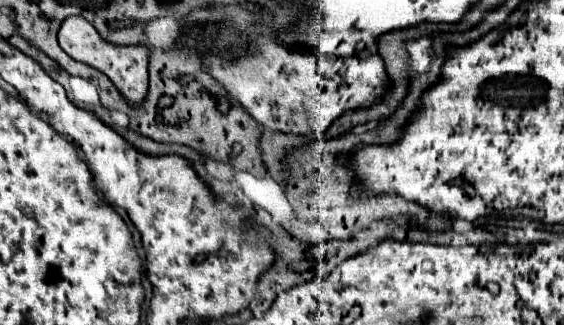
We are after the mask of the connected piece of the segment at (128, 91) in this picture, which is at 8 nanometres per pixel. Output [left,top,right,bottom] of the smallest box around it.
[59,16,149,106]

